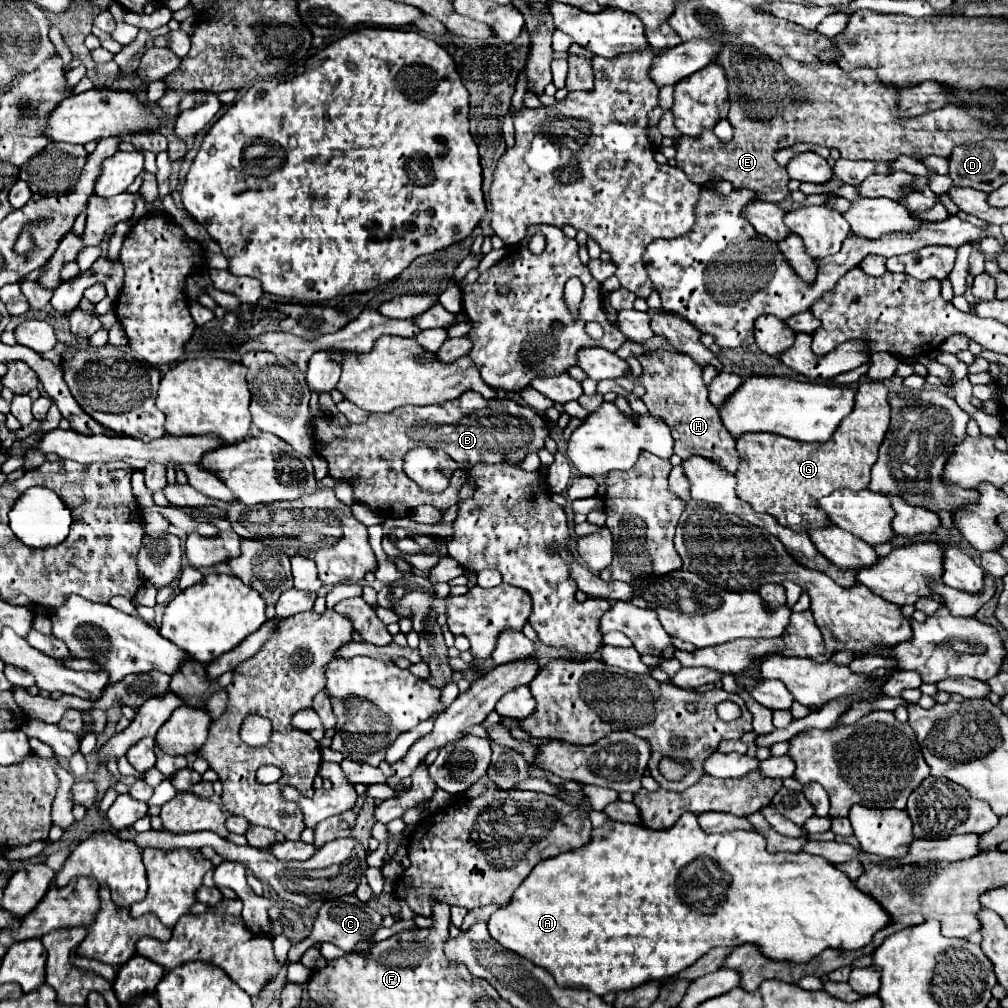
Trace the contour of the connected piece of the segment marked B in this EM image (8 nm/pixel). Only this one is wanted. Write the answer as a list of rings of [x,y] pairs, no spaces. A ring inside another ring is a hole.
[[[466,391],[458,399],[430,405],[430,407],[398,407],[390,415],[370,415],[366,423],[354,427],[334,427],[330,437],[326,425],[338,425],[326,415],[312,415],[312,427],[316,433],[318,455],[328,461],[330,475],[336,479],[354,481],[354,499],[378,511],[388,511],[396,517],[406,517],[418,505],[432,505],[446,511],[456,503],[460,487],[466,483],[464,463],[520,463],[528,453],[544,447],[548,427],[544,417],[534,409],[522,407],[510,399],[482,399],[474,391]],[[428,445],[432,449],[444,449],[454,461],[462,463],[452,475],[448,489],[442,493],[422,491],[402,471],[402,459],[408,449]]]

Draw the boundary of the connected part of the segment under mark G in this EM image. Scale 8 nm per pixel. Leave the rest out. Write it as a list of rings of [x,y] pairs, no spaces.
[[[862,383],[856,393],[854,411],[840,423],[830,443],[794,443],[782,435],[746,433],[736,439],[740,467],[736,473],[736,493],[750,503],[754,511],[768,513],[784,527],[798,531],[814,531],[830,525],[826,511],[818,507],[818,499],[836,489],[866,489],[870,483],[870,467],[878,459],[878,447],[890,425],[888,389],[882,383]]]

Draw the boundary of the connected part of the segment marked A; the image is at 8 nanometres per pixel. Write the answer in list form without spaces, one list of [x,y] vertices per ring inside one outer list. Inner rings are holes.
[[[592,811],[590,819],[592,819],[592,827],[594,827],[590,843],[584,845],[584,847],[578,847],[574,851],[566,851],[562,855],[544,859],[542,863],[538,863],[538,867],[534,867],[534,871],[514,891],[510,903],[500,907],[488,921],[490,937],[494,937],[502,947],[526,957],[534,965],[546,969],[556,979],[556,983],[560,987],[588,989],[596,995],[606,995],[606,993],[612,993],[612,991],[614,993],[616,991],[628,991],[628,989],[640,987],[648,981],[662,981],[662,979],[678,975],[682,969],[694,965],[702,955],[706,955],[714,947],[738,947],[742,943],[756,945],[760,949],[760,953],[766,959],[772,959],[772,961],[808,963],[812,957],[816,957],[824,949],[852,951],[854,947],[856,949],[864,947],[872,941],[876,931],[884,929],[890,923],[888,911],[874,897],[860,891],[852,879],[848,879],[842,871],[838,871],[826,859],[816,857],[816,855],[808,855],[808,853],[768,853],[764,837],[756,831],[732,831],[732,833],[708,835],[698,827],[698,821],[696,821],[694,813],[682,815],[670,829],[662,829],[662,831],[654,831],[654,829],[648,829],[648,827],[642,827],[642,825],[612,821],[610,817],[606,817],[604,813],[598,813],[598,811]]]

